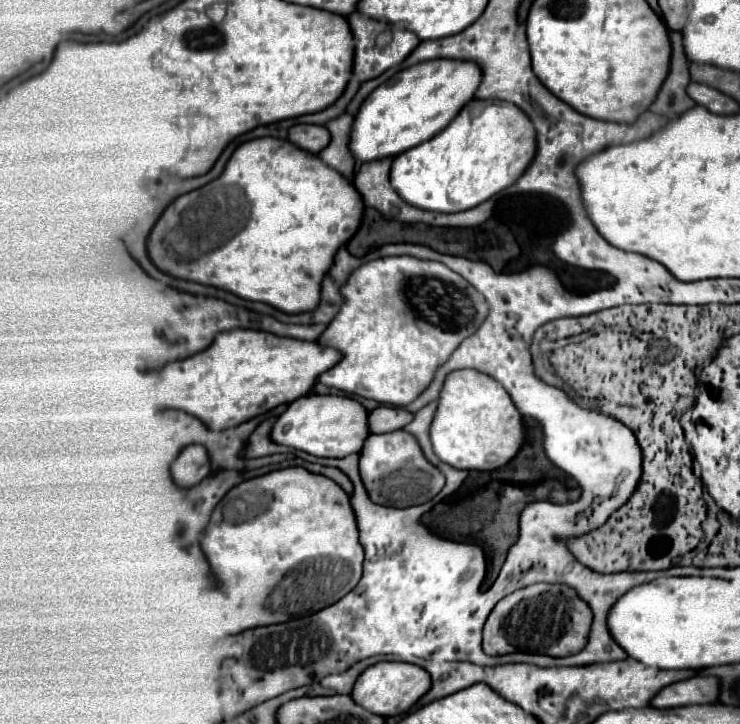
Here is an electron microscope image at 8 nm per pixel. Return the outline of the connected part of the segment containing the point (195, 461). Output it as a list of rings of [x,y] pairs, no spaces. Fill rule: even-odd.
[[[191,444],[183,448],[171,466],[173,480],[183,488],[199,484],[209,472],[211,472],[211,460],[209,460],[207,448],[201,444]]]

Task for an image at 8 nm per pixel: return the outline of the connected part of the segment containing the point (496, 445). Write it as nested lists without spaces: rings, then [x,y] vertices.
[[[455,370],[439,394],[439,408],[431,424],[431,442],[439,460],[461,470],[497,470],[521,450],[525,442],[523,418],[507,390],[477,370]]]

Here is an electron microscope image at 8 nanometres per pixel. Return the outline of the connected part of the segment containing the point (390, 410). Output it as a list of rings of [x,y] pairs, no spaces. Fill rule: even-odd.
[[[379,406],[369,414],[369,428],[373,434],[381,432],[391,432],[391,430],[401,430],[413,420],[413,414],[407,412],[405,408],[395,408],[395,406]]]

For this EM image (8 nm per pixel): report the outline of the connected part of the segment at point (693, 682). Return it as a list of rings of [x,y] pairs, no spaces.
[[[693,676],[689,680],[681,680],[663,688],[651,700],[651,706],[675,708],[675,706],[689,706],[689,704],[711,704],[717,700],[719,700],[719,678]]]

